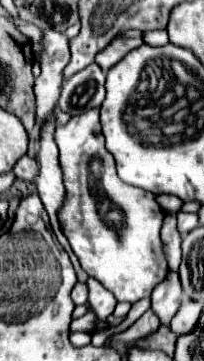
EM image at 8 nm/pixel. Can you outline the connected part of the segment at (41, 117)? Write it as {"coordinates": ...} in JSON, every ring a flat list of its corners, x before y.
{"coordinates":[[45,31,41,45,33,45,33,53,41,57,41,75,35,81,35,105,37,105,37,127,53,115,63,85,63,69,69,63,67,37,57,31]]}

